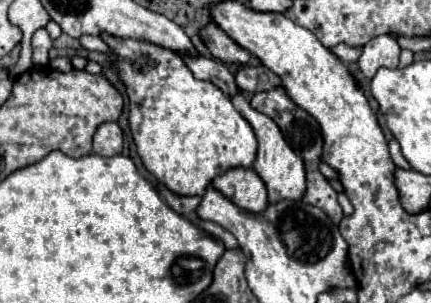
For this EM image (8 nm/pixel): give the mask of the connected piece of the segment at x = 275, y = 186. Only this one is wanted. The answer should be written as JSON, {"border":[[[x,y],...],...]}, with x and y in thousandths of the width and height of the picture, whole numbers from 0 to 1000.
{"border":[[[561,307],[538,320],[538,347],[557,366],[557,380],[585,413],[594,459],[599,459],[599,512],[585,545],[585,558],[608,584],[622,624],[622,663],[650,663],[650,657],[701,657],[710,630],[710,584],[705,584],[705,538],[701,525],[668,485],[659,465],[645,413],[613,373],[599,373],[580,353],[580,340],[561,320]]]}

